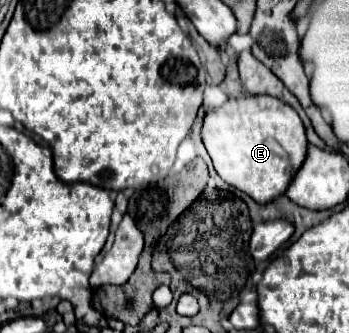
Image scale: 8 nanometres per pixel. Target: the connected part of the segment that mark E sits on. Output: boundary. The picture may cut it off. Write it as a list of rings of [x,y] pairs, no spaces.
[[[271,95],[229,97],[219,107],[207,107],[201,135],[219,177],[257,203],[269,203],[283,195],[293,171],[305,159],[307,137],[301,117],[291,105]]]

